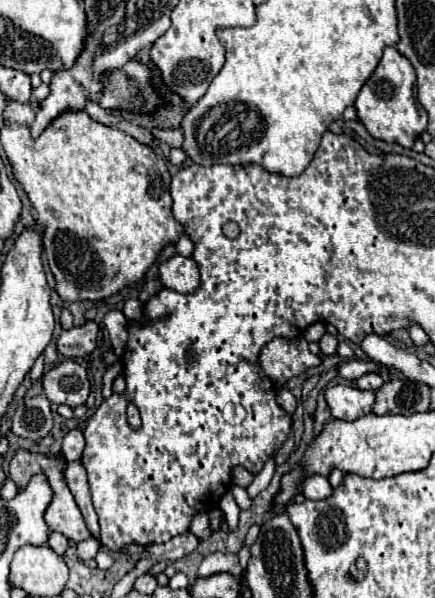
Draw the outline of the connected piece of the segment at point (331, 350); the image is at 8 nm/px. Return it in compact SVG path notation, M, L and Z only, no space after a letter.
M325 333L319 341L319 347L321 347L323 355L335 355L337 353L337 339L331 333Z

